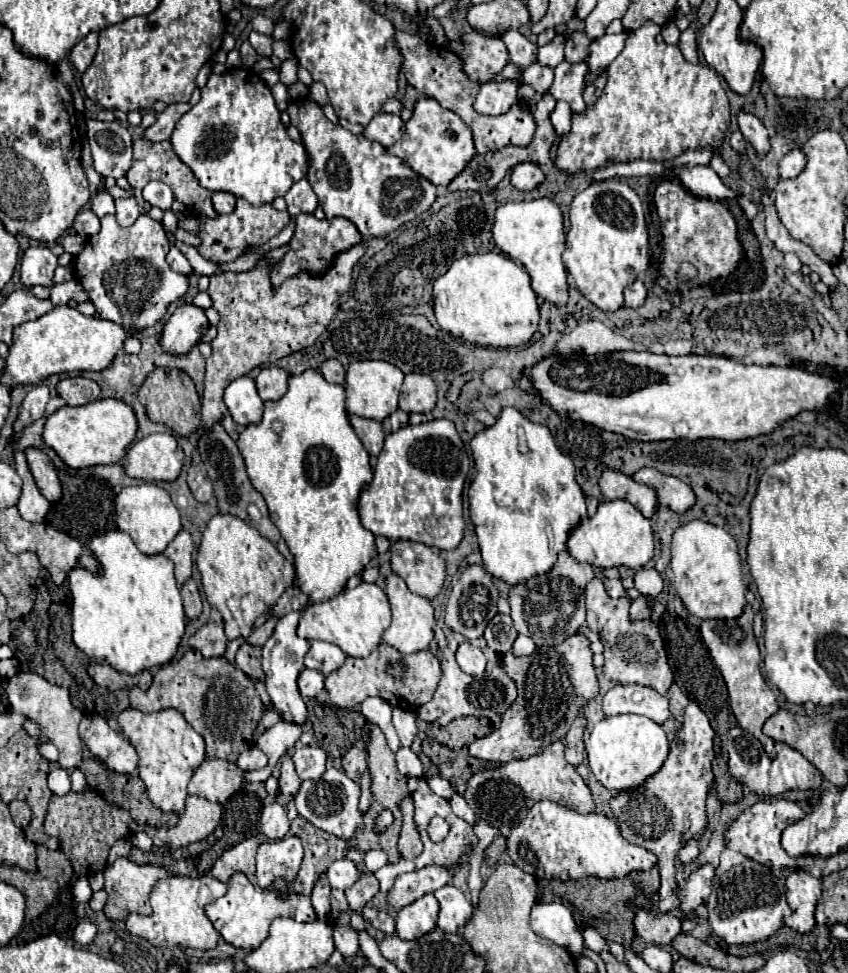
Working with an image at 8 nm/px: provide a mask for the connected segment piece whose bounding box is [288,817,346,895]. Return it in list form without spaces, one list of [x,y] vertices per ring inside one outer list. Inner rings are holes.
[[[296,817],[292,821],[288,835],[300,837],[300,841],[304,845],[304,859],[302,859],[302,865],[298,871],[296,887],[300,883],[300,887],[298,887],[300,893],[310,895],[316,875],[320,875],[320,871],[328,869],[336,859],[344,857],[346,843],[342,839],[336,839],[334,835],[328,835],[328,833],[312,827],[306,819],[300,819],[300,817]],[[308,837],[310,837],[310,845],[308,845]]]

